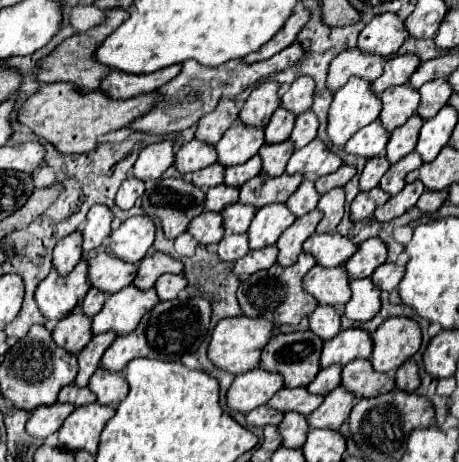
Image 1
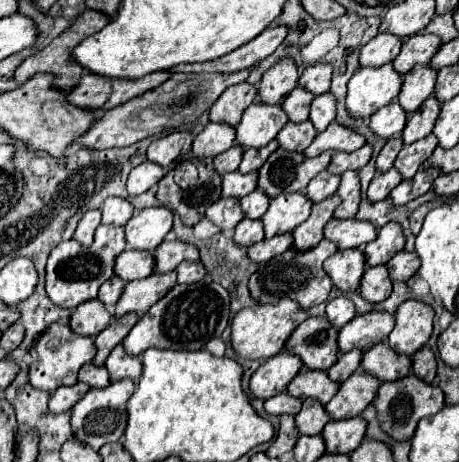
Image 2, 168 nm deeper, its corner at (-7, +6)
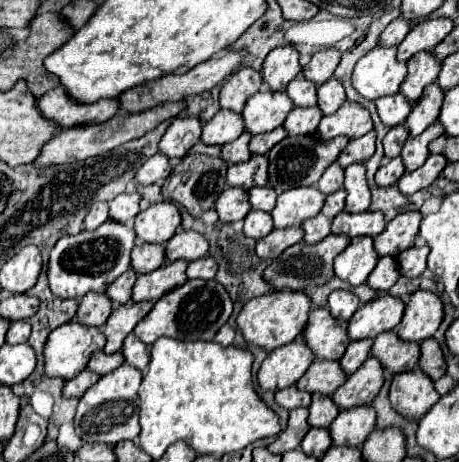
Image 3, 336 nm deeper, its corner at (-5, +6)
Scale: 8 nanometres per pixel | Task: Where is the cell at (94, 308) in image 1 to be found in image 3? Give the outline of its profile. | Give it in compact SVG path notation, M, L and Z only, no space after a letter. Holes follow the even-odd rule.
M127 270L125 274L121 274L121 278L117 278L113 284L109 284L109 288L105 290L105 294L109 296L109 300L121 302L121 304L129 302L135 278L137 278L137 274L133 270Z

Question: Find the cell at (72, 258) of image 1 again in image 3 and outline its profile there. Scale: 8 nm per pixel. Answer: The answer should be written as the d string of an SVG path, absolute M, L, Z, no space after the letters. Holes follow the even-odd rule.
M95 202L93 208L89 210L85 222L83 222L83 230L95 230L97 226L101 226L105 220L109 220L109 212L107 212L107 202Z

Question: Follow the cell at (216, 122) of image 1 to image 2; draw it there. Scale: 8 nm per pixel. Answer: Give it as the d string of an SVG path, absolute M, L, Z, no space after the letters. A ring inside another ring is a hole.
M241 82L235 86L229 86L217 102L211 106L209 116L213 122L229 122L231 126L237 126L241 120L243 110L257 98L257 86L249 82Z

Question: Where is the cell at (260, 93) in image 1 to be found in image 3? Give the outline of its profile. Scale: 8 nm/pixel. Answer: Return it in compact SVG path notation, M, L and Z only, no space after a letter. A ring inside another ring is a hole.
M291 46L275 48L269 52L269 56L263 62L263 82L269 86L273 92L283 92L285 86L301 72L299 64L299 54Z

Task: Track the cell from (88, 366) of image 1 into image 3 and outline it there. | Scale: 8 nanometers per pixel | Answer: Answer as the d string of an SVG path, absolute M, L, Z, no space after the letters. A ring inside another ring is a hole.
M131 302L125 306L119 306L117 310L113 310L113 314L109 316L107 324L103 326L103 334L105 334L105 354L113 354L121 348L125 336L137 326L137 322L141 318L145 318L149 314L149 310L153 308L153 302Z

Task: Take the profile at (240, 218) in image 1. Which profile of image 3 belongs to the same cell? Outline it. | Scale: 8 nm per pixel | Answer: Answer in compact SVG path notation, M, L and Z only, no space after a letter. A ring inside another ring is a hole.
M263 186L263 188L251 188L249 190L249 204L253 210L265 210L265 212L271 212L271 208L275 206L275 190L269 188L269 186Z

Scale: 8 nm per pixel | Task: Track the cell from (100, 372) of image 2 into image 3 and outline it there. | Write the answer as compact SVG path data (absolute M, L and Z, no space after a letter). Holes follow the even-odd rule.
M101 350L95 352L87 364L87 368L99 376L105 376L109 372L113 372L115 368L119 368L123 364L123 356L121 352L115 352L115 354L103 354Z

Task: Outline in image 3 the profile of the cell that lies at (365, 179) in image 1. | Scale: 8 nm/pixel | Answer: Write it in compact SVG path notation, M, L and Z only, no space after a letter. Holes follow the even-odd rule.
M401 124L397 128L391 128L387 132L387 136L383 138L383 148L385 148L385 156L387 158L397 158L401 154L401 148L407 140L407 128Z

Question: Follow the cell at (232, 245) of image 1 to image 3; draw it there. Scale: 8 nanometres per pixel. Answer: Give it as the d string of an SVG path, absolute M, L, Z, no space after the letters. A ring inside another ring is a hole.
M251 210L245 216L245 226L243 226L243 234L249 238L265 238L269 232L273 230L273 222L271 222L271 214L269 212L261 212L261 210Z

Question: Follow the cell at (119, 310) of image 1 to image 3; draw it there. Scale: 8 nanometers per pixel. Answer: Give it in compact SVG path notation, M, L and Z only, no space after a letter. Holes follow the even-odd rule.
M177 260L173 264L165 264L149 274L137 276L137 282L133 286L133 302L157 302L163 294L171 292L173 288L181 286L187 282L185 276L185 268L187 268L187 260Z

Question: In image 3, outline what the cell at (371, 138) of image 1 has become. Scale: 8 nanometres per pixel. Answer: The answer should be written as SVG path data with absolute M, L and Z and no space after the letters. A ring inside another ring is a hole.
M393 94L393 96L385 96L381 100L375 100L375 106L377 106L377 112L379 112L381 122L387 128L393 128L397 124L403 124L405 118L411 112L409 102L401 94Z

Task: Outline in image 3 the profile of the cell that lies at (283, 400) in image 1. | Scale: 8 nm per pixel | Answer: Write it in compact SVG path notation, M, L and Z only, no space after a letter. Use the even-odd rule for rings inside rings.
M315 360L309 366L309 370L297 380L297 388L311 392L311 394L319 392L319 394L331 396L345 380L347 380L347 376L341 372L339 362Z

